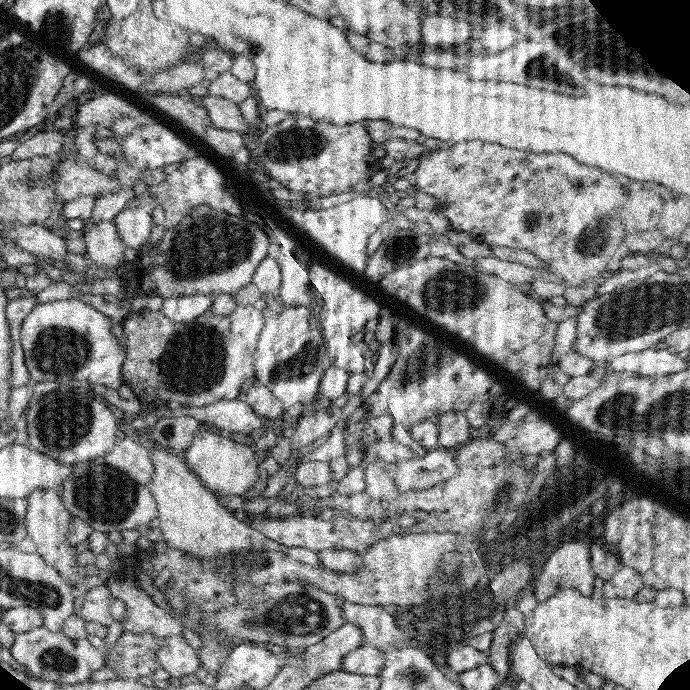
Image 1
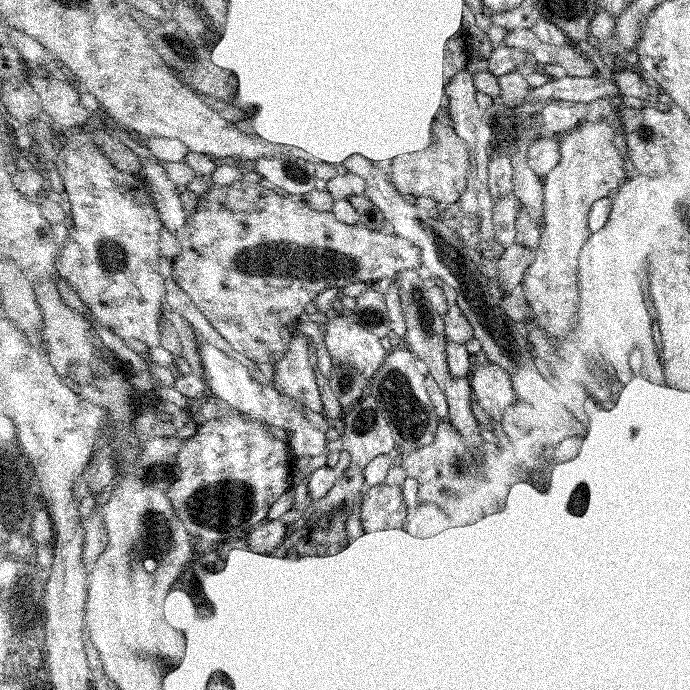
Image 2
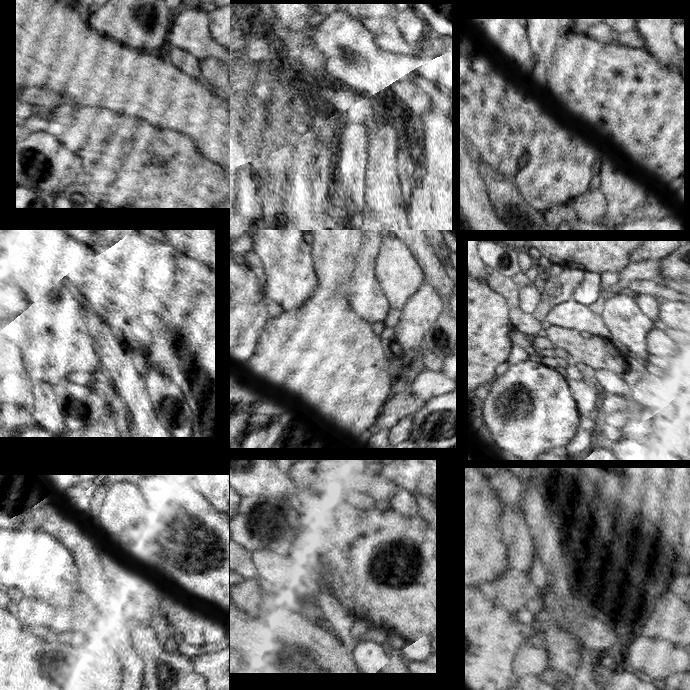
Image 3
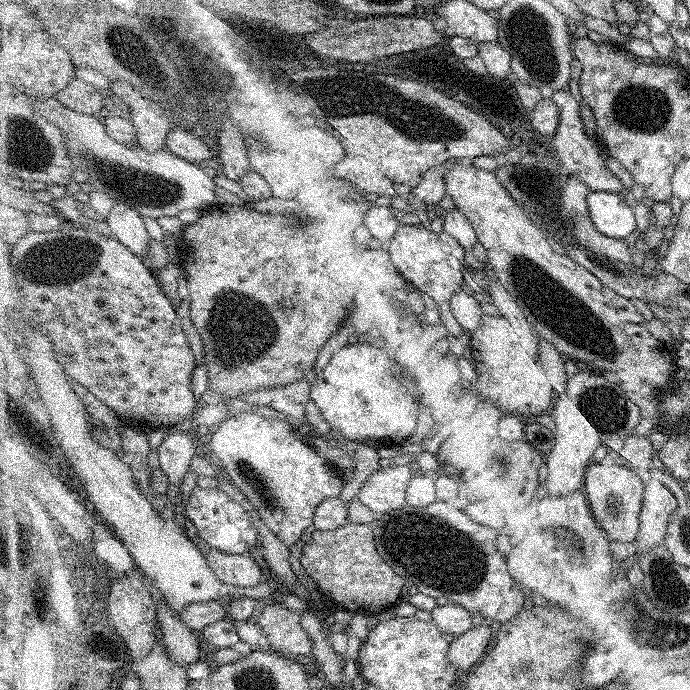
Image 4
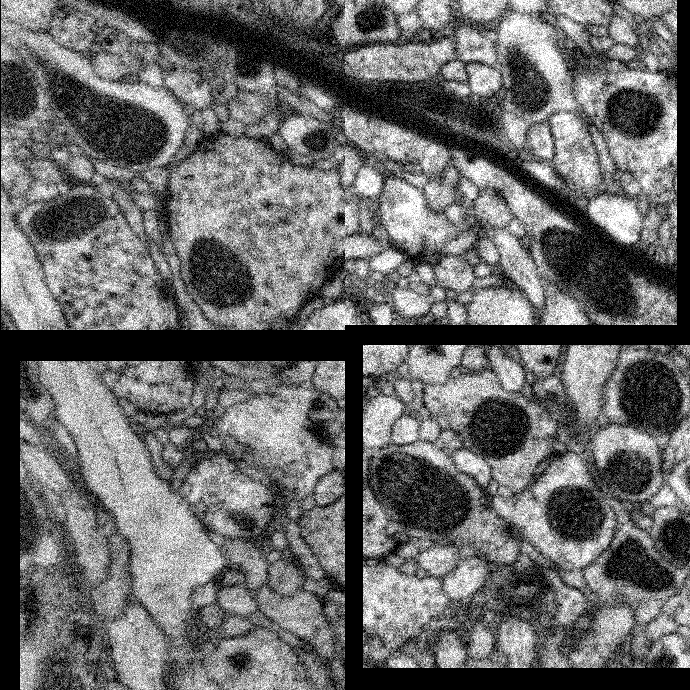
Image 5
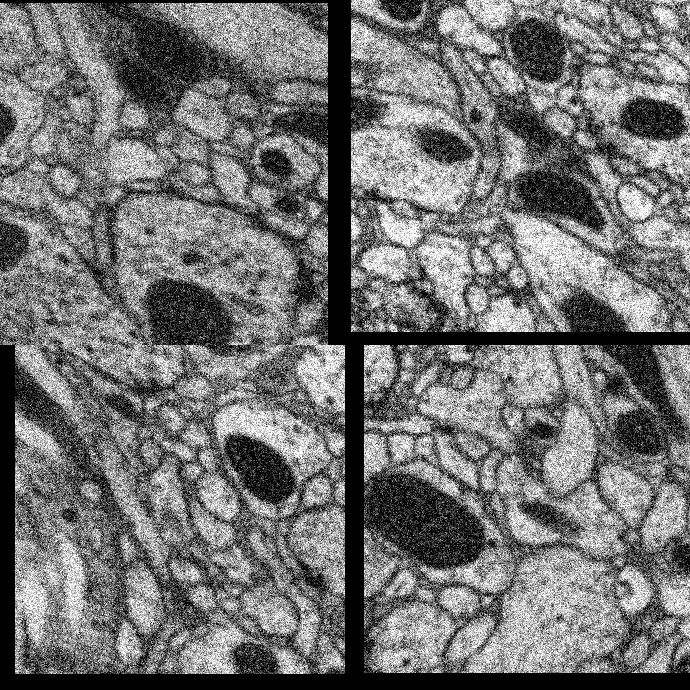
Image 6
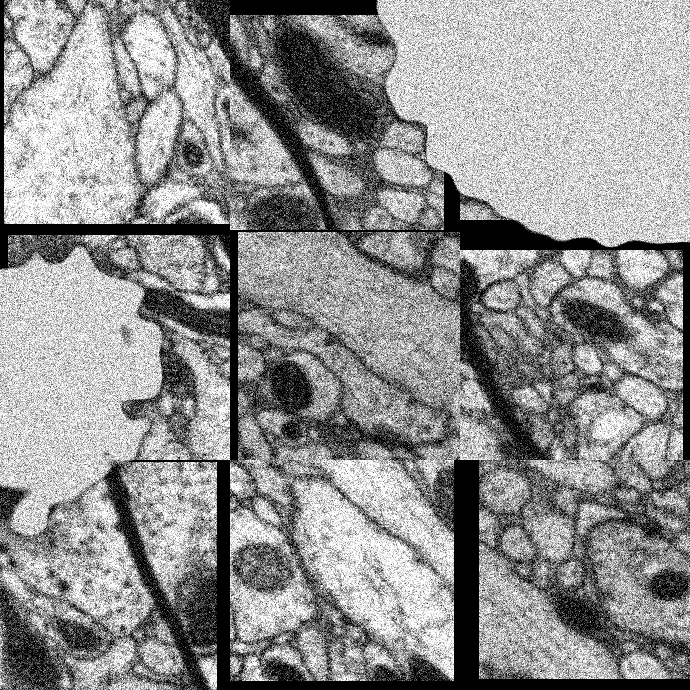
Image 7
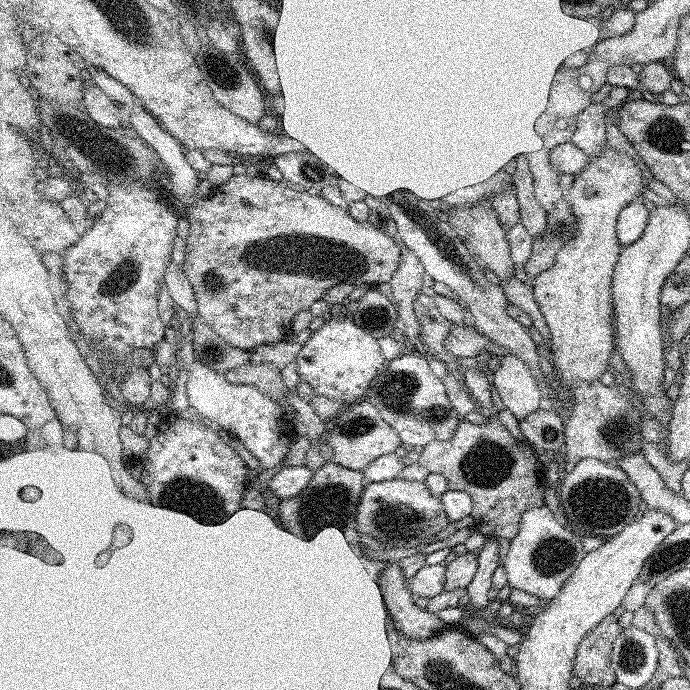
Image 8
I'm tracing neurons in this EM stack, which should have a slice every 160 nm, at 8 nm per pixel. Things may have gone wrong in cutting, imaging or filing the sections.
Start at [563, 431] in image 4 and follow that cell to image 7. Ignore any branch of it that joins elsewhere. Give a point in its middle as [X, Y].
[63, 165]

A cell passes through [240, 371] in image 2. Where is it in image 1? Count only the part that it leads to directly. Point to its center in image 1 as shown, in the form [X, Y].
[334, 241]

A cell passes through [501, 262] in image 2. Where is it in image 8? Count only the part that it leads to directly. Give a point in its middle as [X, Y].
[562, 222]

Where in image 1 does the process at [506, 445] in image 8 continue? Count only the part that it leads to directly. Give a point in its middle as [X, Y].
[166, 367]

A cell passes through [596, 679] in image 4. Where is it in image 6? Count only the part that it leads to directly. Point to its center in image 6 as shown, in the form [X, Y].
[636, 590]

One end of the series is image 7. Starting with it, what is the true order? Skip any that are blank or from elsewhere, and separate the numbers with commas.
7, 3, 6, 4, 5, 1, 8, 2

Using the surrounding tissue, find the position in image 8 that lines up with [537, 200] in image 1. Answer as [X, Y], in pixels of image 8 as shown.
[101, 295]

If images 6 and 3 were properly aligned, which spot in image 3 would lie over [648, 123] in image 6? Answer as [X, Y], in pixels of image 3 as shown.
[389, 568]

